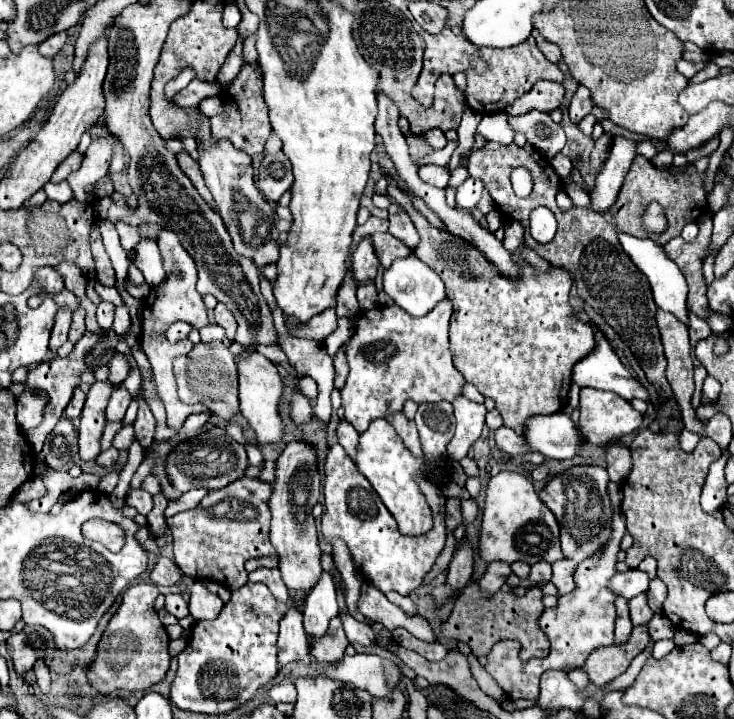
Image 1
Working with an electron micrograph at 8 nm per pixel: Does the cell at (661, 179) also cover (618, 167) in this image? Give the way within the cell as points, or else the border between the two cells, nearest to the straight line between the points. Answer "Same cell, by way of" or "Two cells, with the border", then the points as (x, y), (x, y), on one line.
Two cells, with the border (608, 211), (610, 206), (614, 205), (626, 174), (630, 171), (630, 166), (637, 155)

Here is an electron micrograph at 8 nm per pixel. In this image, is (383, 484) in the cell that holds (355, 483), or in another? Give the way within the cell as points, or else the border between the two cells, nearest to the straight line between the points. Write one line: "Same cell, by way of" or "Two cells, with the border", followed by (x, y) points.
Two cells, with the border (353, 458), (356, 468), (369, 480), (369, 485), (373, 486), (373, 491), (377, 493), (377, 497), (381, 498), (385, 509), (389, 511)

